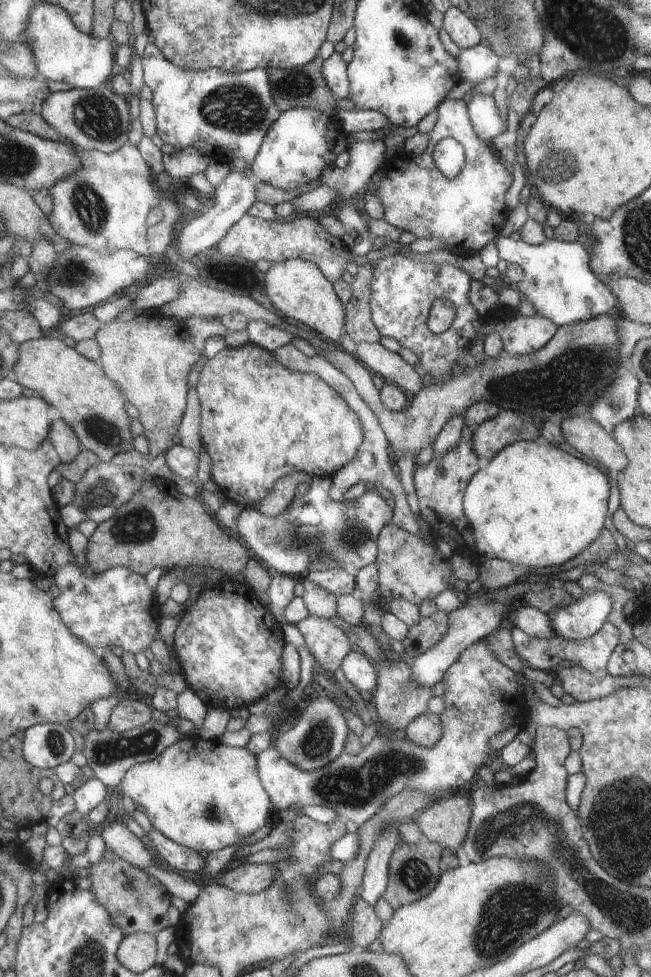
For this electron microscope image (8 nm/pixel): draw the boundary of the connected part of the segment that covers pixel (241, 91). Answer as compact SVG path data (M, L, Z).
M153 42L145 46L141 61L144 82L151 88L153 94L152 104L155 108L157 134L165 144L171 144L177 149L192 147L214 161L229 165L234 158L244 158L249 164L256 158L271 124L282 112L275 103L274 84L267 68L256 68L242 74L230 74L218 68L202 72L192 69L182 70L179 65L169 61Z

